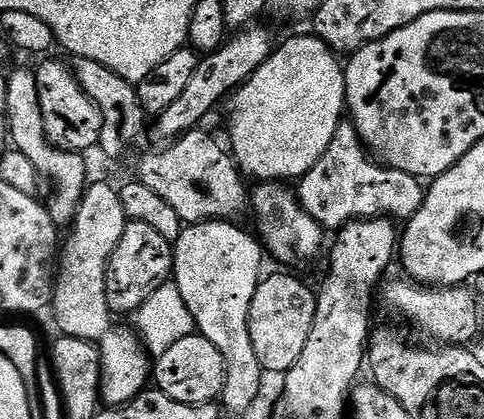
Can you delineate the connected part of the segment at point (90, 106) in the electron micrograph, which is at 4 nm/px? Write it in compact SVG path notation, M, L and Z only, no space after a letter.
M49 57L42 67L36 68L39 85L39 105L43 105L43 125L47 125L47 137L56 145L68 151L89 153L93 146L100 144L105 130L105 119L99 113L95 101L83 93L74 68Z

